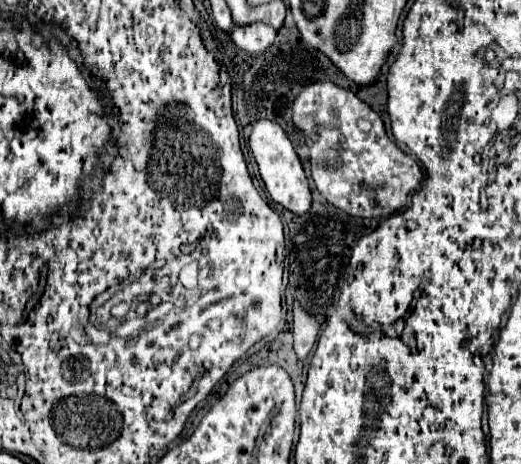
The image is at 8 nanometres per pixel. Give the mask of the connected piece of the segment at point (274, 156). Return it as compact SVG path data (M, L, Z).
M257 119L249 137L249 147L255 155L255 161L259 165L259 173L261 179L269 191L269 197L283 205L285 209L303 215L309 211L311 207L311 191L309 191L309 183L303 171L303 165L293 149L293 143L289 141L287 133L283 131L283 127L271 119Z

